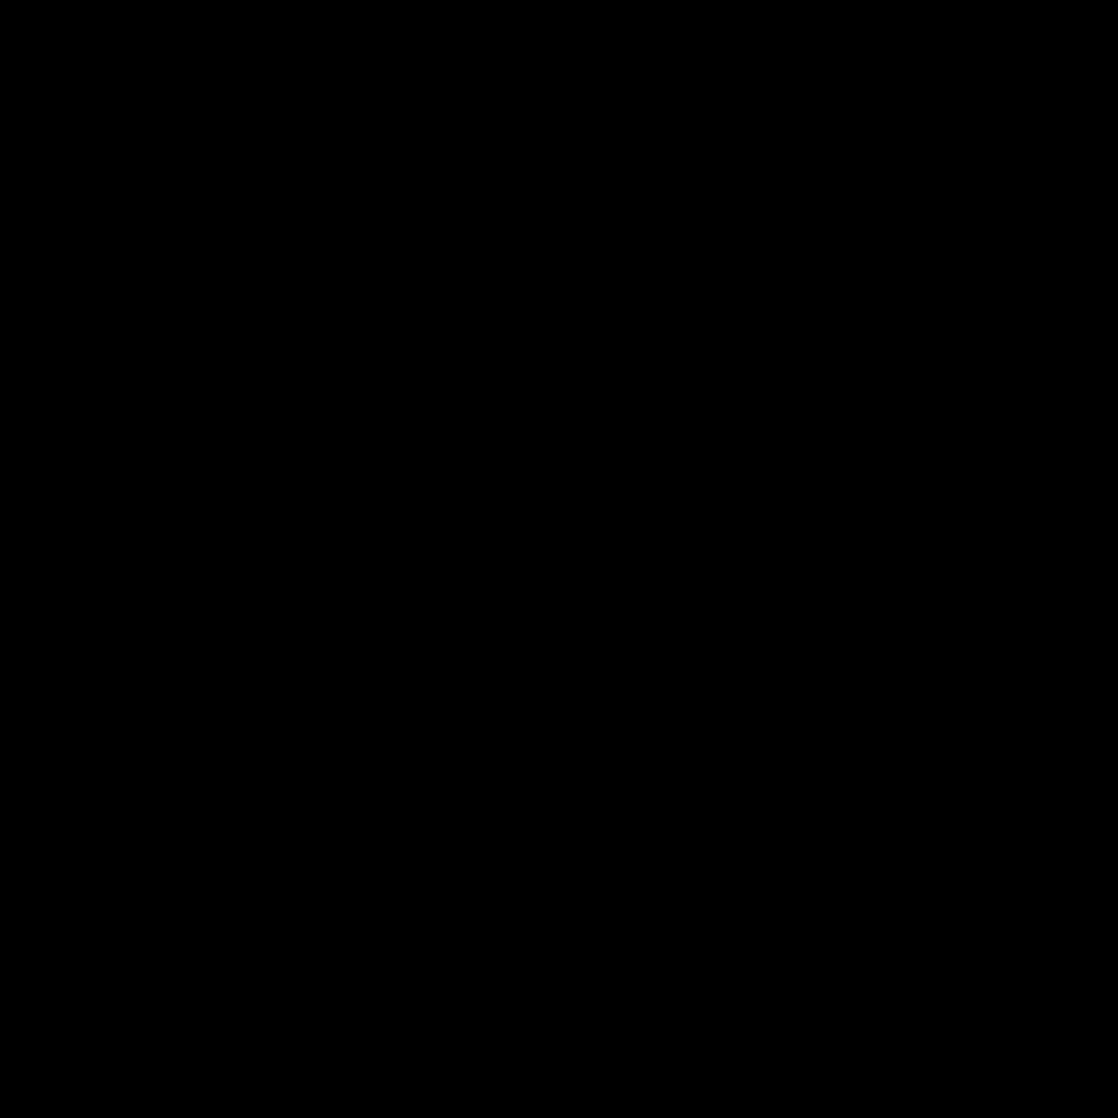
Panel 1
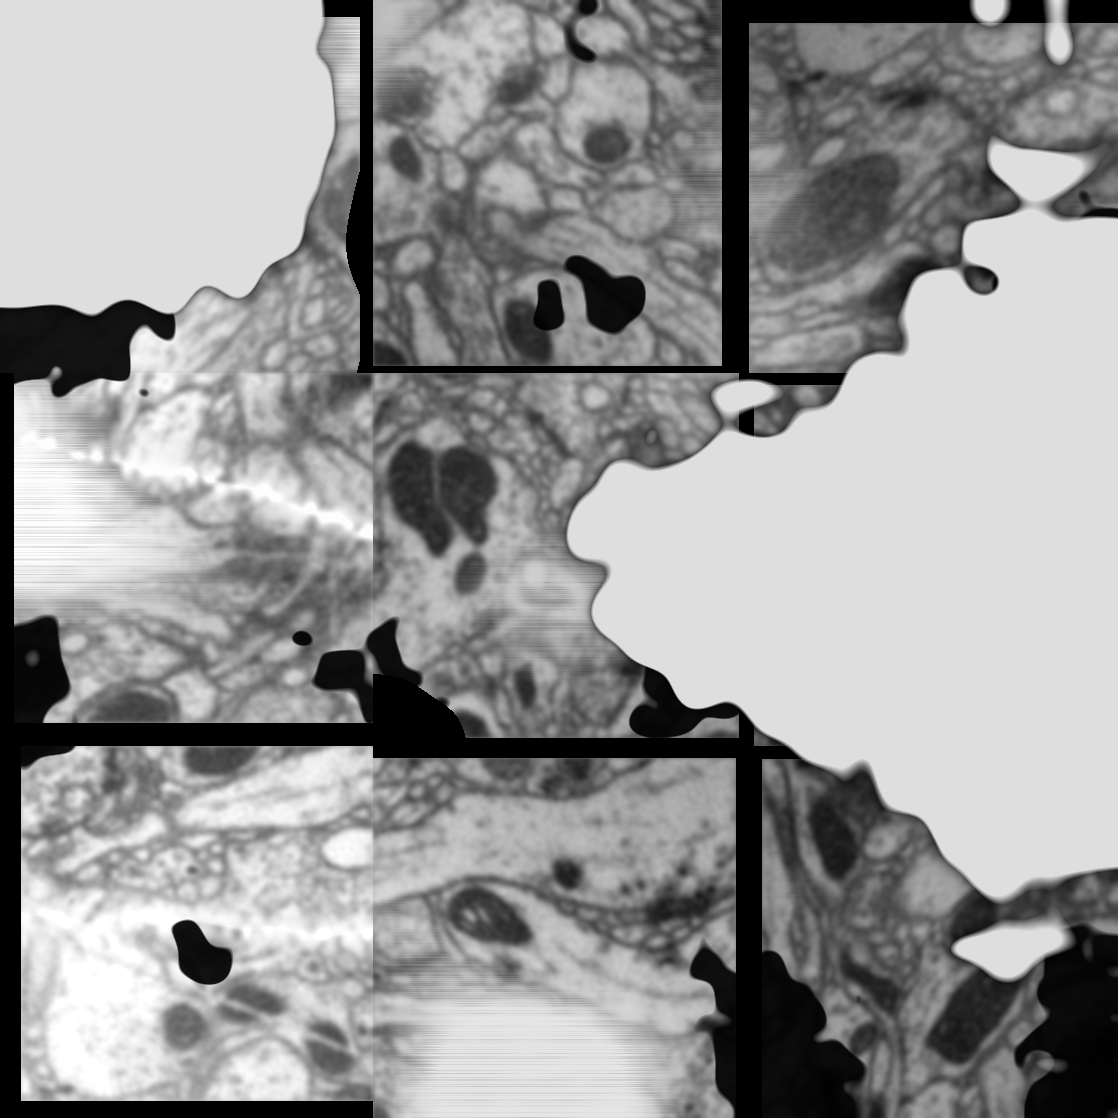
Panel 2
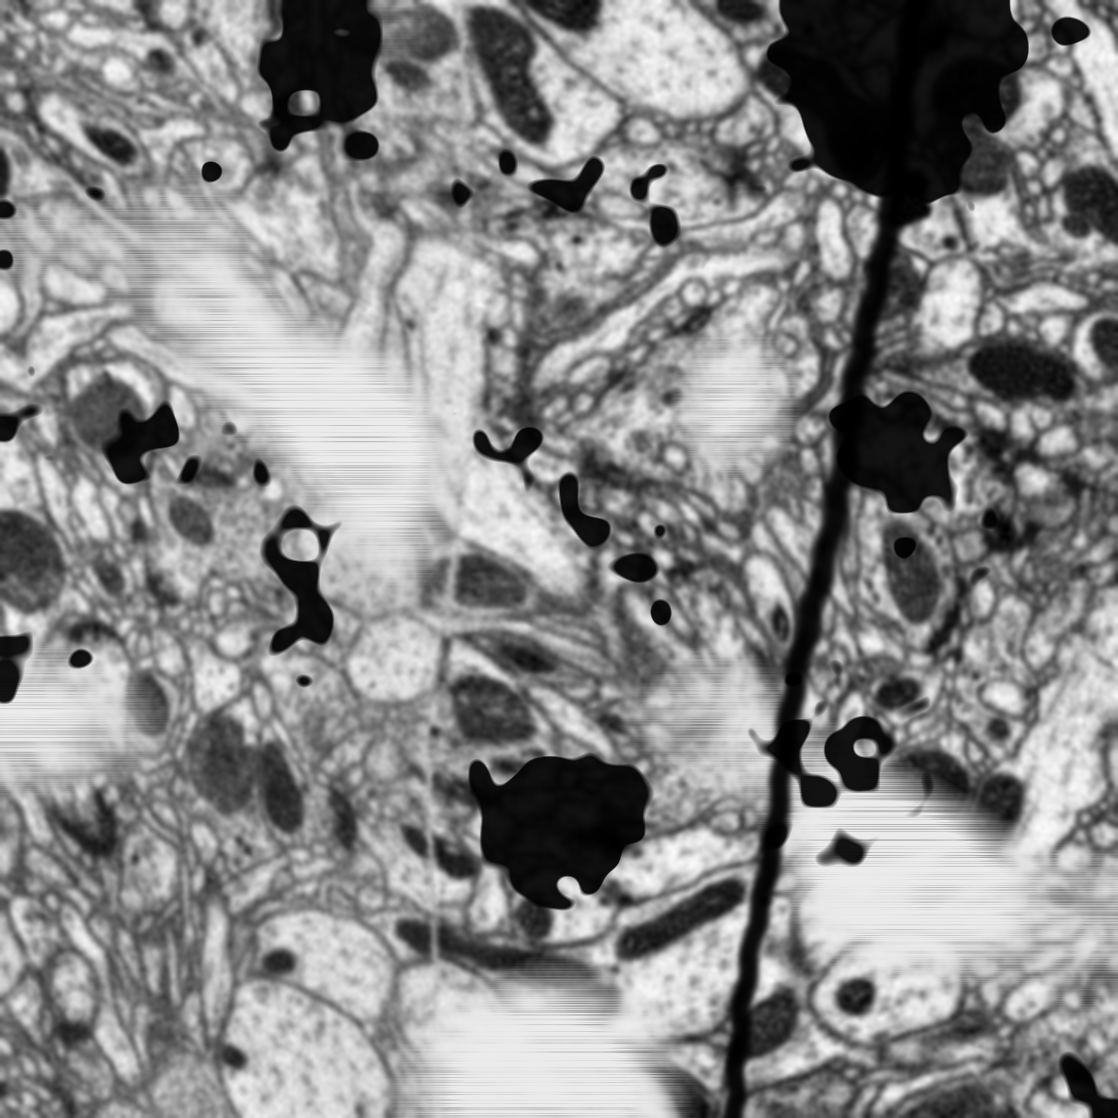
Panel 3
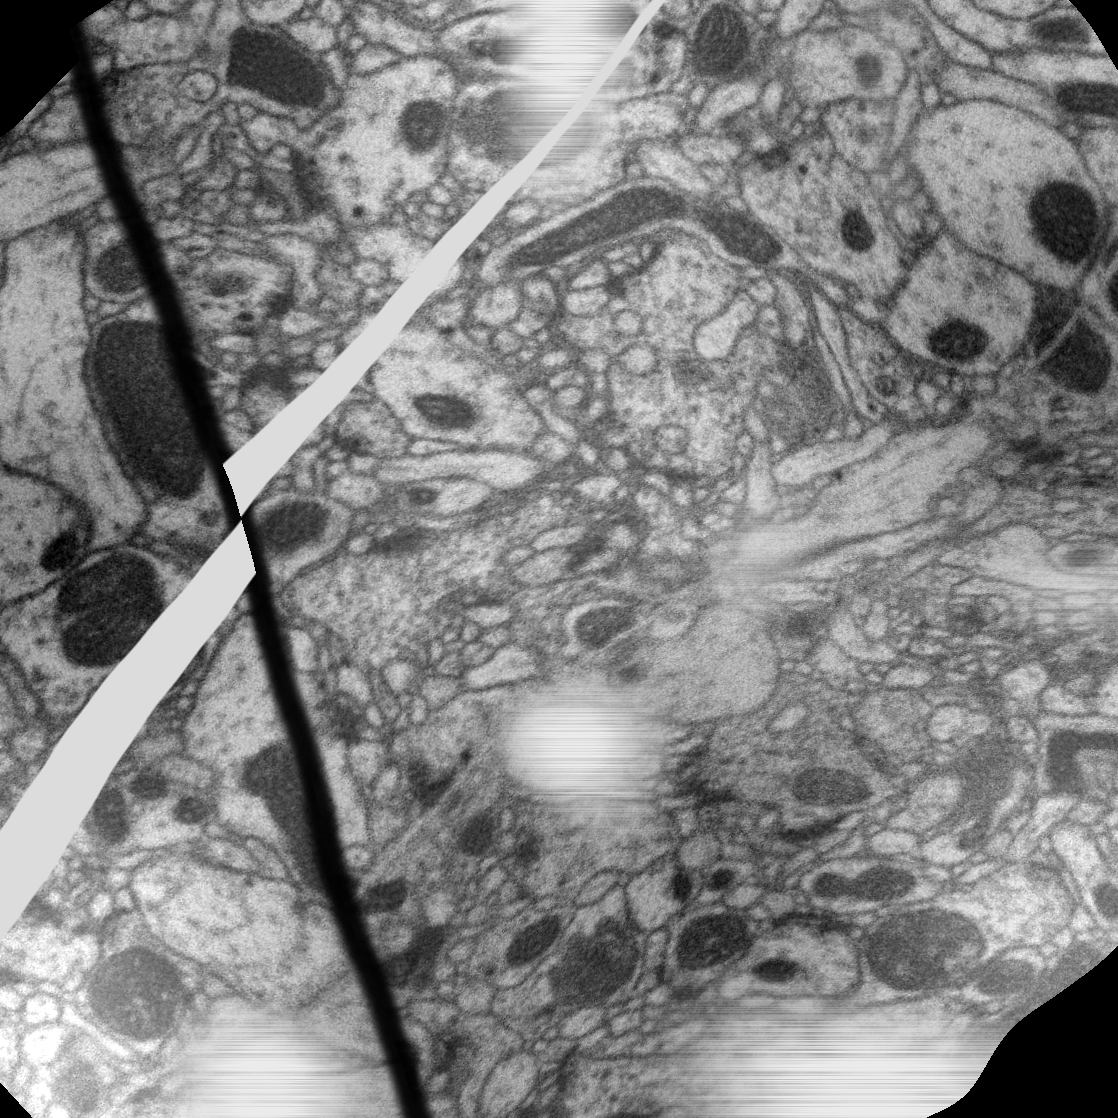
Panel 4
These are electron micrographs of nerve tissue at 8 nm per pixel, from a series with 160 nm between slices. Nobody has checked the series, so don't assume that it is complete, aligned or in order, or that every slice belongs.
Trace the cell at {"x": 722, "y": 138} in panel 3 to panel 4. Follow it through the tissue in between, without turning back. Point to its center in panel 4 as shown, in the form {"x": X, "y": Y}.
{"x": 857, "y": 130}

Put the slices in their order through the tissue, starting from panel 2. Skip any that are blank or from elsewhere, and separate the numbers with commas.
2, 4, 3

